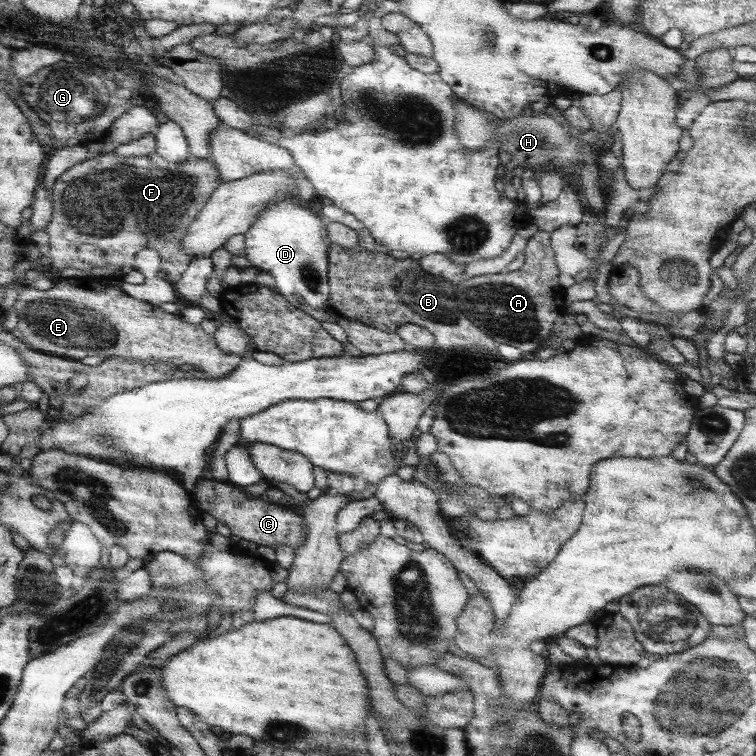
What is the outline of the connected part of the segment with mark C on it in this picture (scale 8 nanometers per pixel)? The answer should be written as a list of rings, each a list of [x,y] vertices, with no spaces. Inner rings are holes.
[[[201,477],[198,479],[194,495],[198,506],[205,509],[204,512],[214,516],[214,520],[224,522],[234,536],[244,540],[250,540],[260,546],[278,548],[278,546],[290,546],[298,548],[307,539],[300,516],[289,509],[285,509],[281,503],[275,504],[269,499],[260,496],[249,496],[244,489],[234,484],[226,486],[226,482]]]

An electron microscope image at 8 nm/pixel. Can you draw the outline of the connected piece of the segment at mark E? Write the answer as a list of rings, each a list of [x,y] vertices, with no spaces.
[[[89,278],[80,288],[66,282],[44,291],[19,287],[14,310],[18,316],[16,328],[22,333],[21,342],[34,351],[66,359],[80,361],[86,356],[99,355],[104,359],[186,366],[199,369],[210,379],[230,375],[244,357],[220,351],[214,336],[206,334],[200,325],[186,323],[179,313],[168,314],[158,305],[135,300],[120,288],[101,281],[92,282]]]

